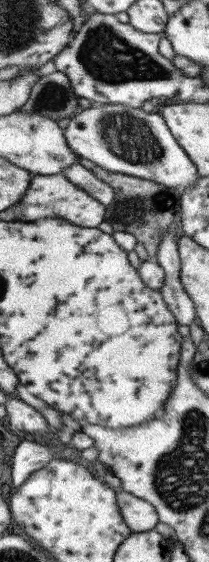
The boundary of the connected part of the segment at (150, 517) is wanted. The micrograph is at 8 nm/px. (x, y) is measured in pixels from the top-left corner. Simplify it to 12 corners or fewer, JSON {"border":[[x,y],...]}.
{"border":[[121,489],[117,505],[134,533],[160,523],[149,502]]}

